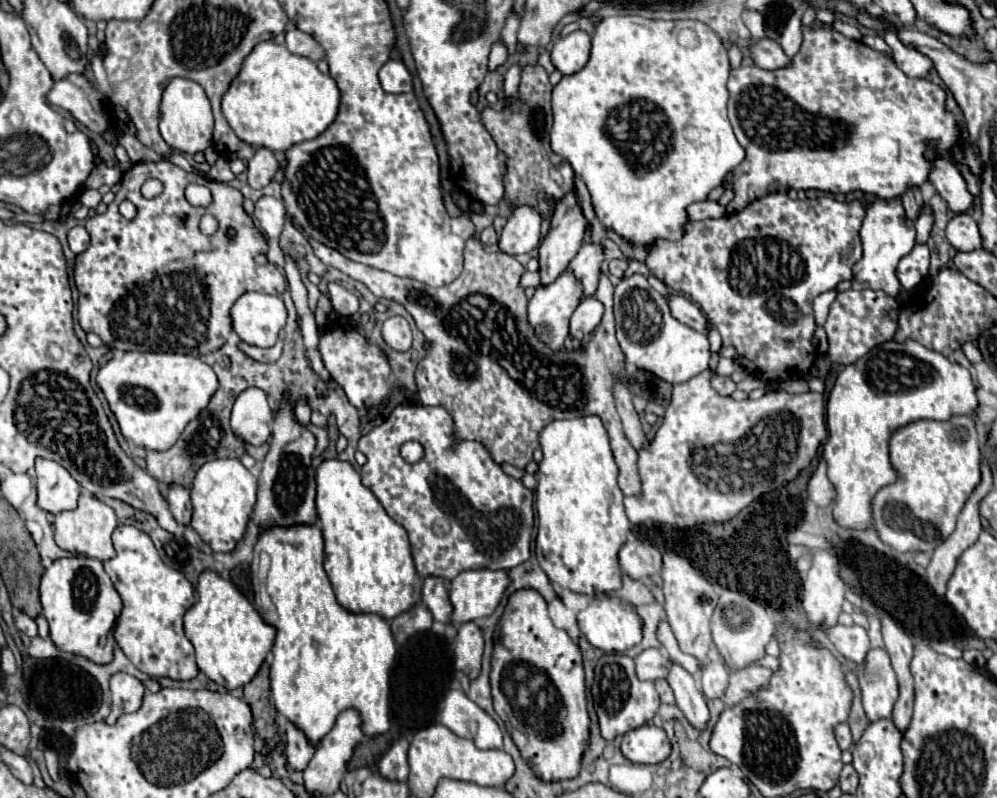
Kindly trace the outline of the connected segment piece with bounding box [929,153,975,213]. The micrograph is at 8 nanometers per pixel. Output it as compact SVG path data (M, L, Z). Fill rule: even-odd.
M929 153L929 159L933 159L931 183L935 185L937 193L947 201L949 209L953 213L965 213L967 209L971 209L975 197L969 193L959 169L949 159L935 157L933 153Z

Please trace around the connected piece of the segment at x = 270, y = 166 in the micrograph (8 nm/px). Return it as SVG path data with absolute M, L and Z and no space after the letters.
M259 147L253 155L253 159L247 163L249 185L253 189L263 189L265 185L269 185L269 181L277 173L277 169L279 169L279 163L277 163L273 151L265 149L265 147Z

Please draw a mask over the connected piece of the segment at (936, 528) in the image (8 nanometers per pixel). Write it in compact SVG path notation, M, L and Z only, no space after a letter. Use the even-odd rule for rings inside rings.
M955 415L947 421L915 421L897 429L889 441L897 481L877 491L871 501L879 539L899 553L933 551L955 529L957 515L981 481L981 453L975 421Z

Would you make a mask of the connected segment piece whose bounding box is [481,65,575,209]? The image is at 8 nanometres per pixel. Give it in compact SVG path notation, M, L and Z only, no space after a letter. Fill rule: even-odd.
M527 65L521 73L519 97L513 103L507 103L501 111L485 107L481 111L481 123L497 143L499 151L505 155L505 201L511 209L521 205L531 205L537 209L537 193L543 193L551 203L563 199L569 193L575 193L575 173L569 163L561 161L549 147L549 129L553 123L551 117L551 89L549 75L541 65Z

